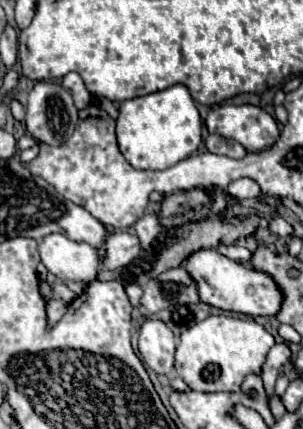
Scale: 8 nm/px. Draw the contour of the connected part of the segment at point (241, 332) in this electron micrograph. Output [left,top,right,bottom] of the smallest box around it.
[176,314,274,392]

